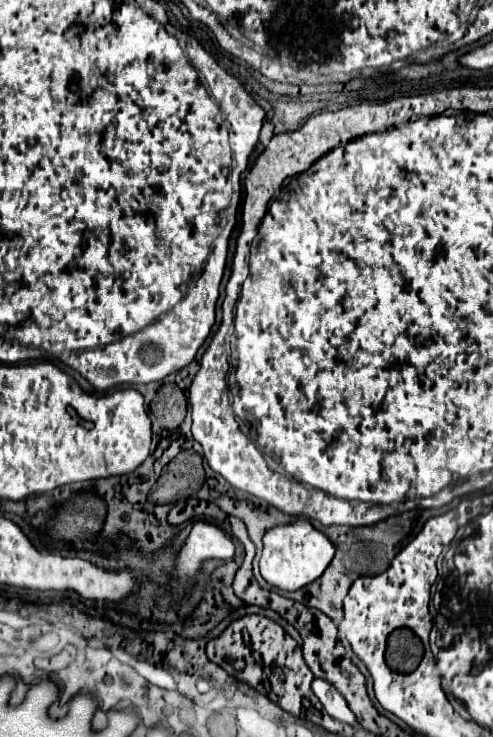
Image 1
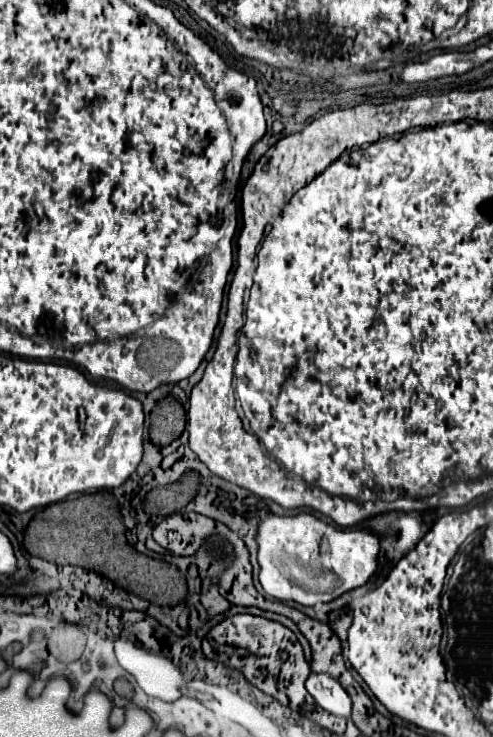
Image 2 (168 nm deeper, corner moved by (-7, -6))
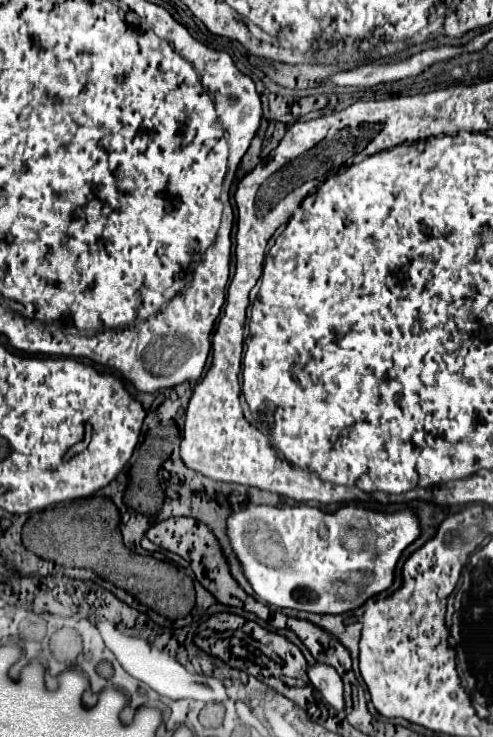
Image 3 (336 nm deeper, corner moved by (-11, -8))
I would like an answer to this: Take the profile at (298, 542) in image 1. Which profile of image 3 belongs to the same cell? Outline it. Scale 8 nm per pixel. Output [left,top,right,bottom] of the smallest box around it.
[229,504,419,613]

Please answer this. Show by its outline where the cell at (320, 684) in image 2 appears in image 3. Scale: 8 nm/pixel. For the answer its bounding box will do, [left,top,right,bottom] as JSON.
[307,663,345,711]

